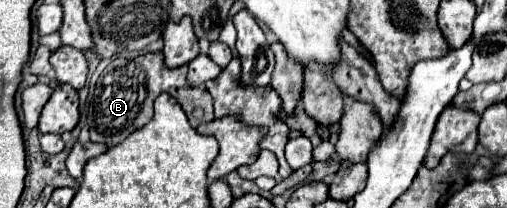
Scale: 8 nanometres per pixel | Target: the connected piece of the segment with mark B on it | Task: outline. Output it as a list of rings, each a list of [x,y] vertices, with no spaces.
[[[158,51],[158,53],[144,53],[144,55],[138,55],[138,57],[132,57],[132,59],[126,59],[126,57],[116,57],[112,59],[106,69],[100,73],[98,81],[96,81],[96,87],[94,87],[94,93],[92,93],[92,99],[90,99],[90,115],[88,115],[88,127],[90,127],[90,141],[98,141],[98,143],[106,143],[106,145],[118,145],[122,143],[132,131],[144,127],[150,119],[152,119],[152,105],[154,105],[154,99],[162,93],[162,91],[168,91],[180,105],[182,109],[188,113],[188,119],[194,127],[198,127],[202,121],[212,121],[214,119],[214,105],[212,105],[212,95],[206,93],[204,87],[192,87],[188,85],[186,81],[186,73],[188,73],[188,67],[180,67],[180,69],[168,69],[164,65],[164,55]]]

